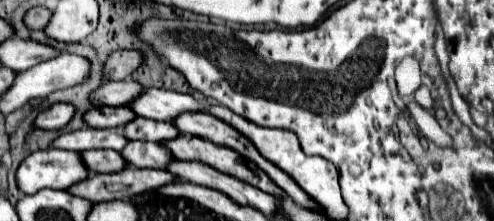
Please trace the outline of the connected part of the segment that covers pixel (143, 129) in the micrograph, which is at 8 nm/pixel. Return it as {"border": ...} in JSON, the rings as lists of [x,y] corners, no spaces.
{"border":[[[138,118],[124,124],[124,136],[130,142],[134,140],[148,140],[148,142],[164,142],[176,138],[180,132],[172,126],[172,122],[156,122],[148,118]]]}

